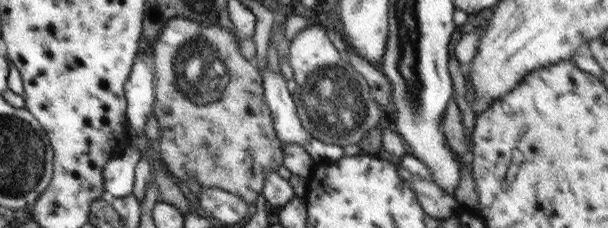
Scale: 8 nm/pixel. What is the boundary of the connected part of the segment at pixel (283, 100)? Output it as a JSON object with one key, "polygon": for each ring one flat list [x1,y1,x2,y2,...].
{"polygon":[[265,66,262,73,265,101,270,107,275,132,279,140,285,143,296,143,304,147,315,159,326,158,338,160,343,158,344,145,325,145,313,139,299,119,292,94,287,90,287,82,281,74,273,72]]}

